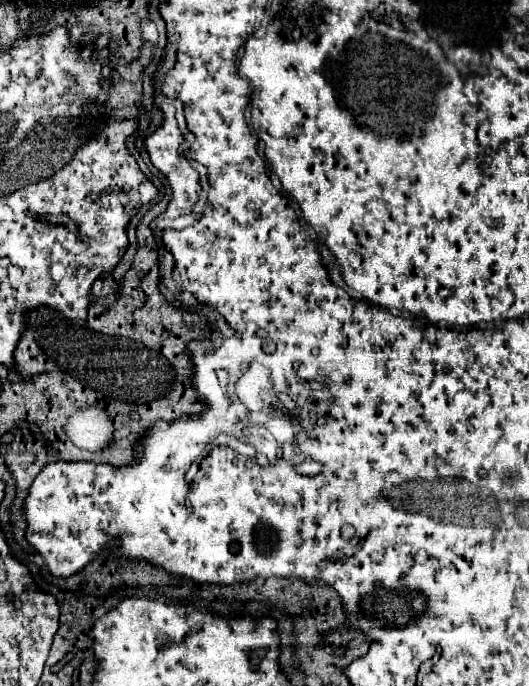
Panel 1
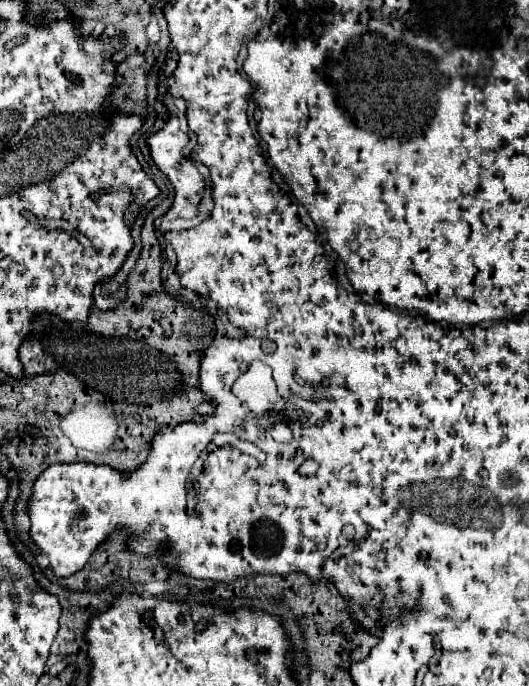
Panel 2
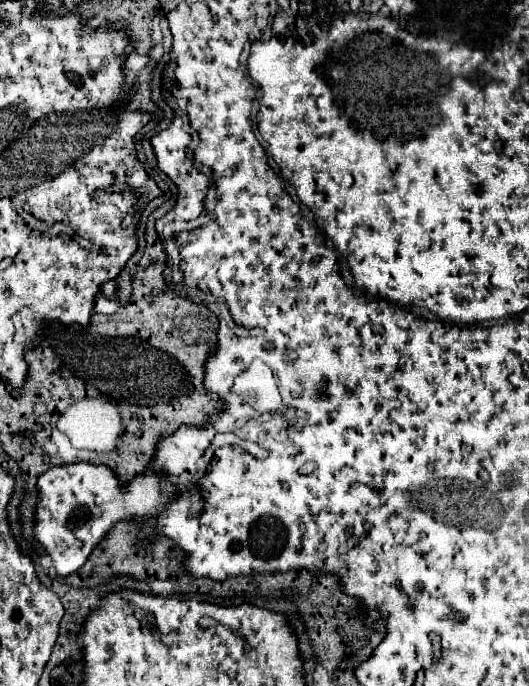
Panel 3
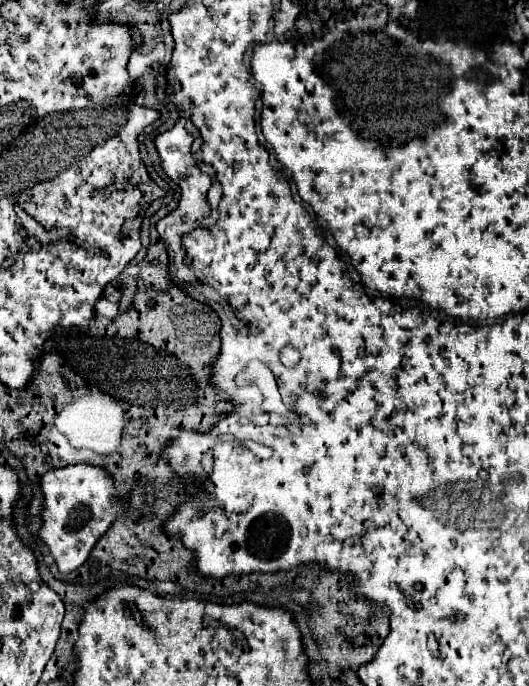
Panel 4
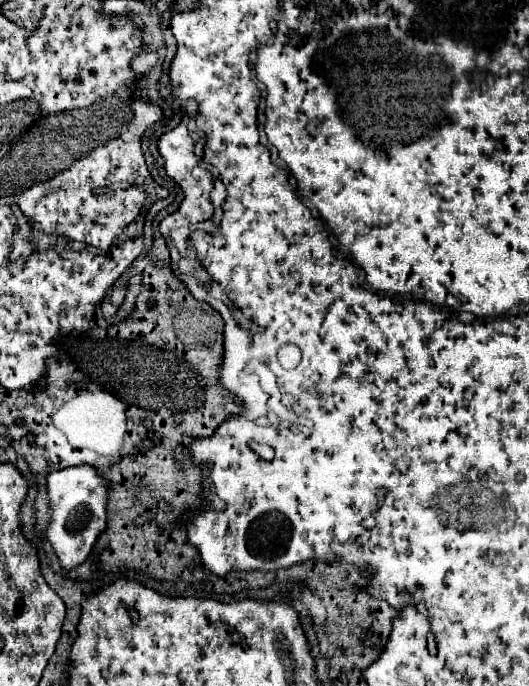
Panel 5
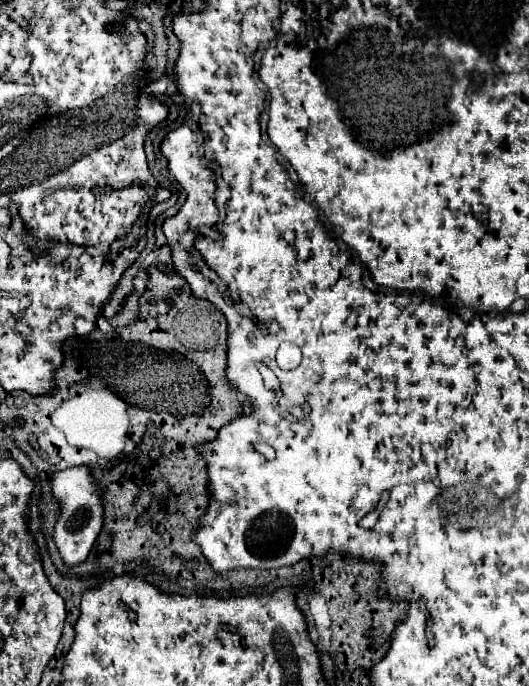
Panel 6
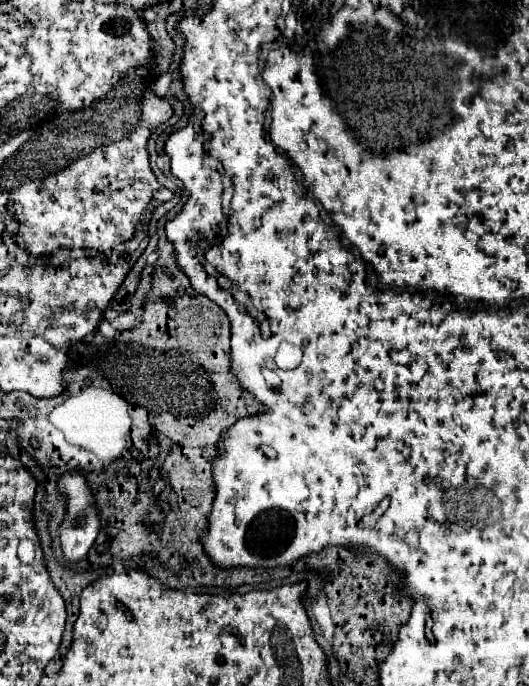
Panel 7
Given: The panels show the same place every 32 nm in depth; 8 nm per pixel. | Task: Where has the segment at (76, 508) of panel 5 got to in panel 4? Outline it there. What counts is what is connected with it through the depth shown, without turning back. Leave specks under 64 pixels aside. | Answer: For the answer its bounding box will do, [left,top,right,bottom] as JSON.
[40,464,122,574]

